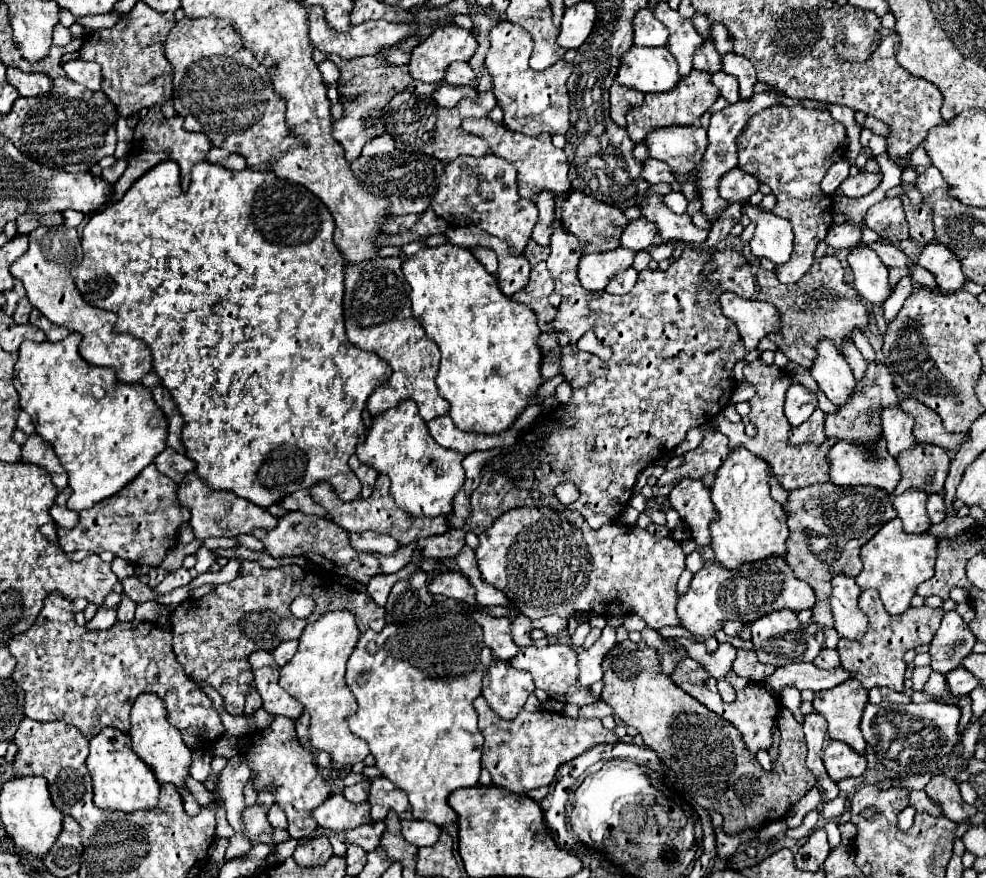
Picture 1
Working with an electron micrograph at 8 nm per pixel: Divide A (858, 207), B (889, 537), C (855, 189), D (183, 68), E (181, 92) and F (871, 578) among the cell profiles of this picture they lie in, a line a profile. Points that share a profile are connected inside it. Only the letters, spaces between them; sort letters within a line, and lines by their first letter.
A
B F
C
D E

